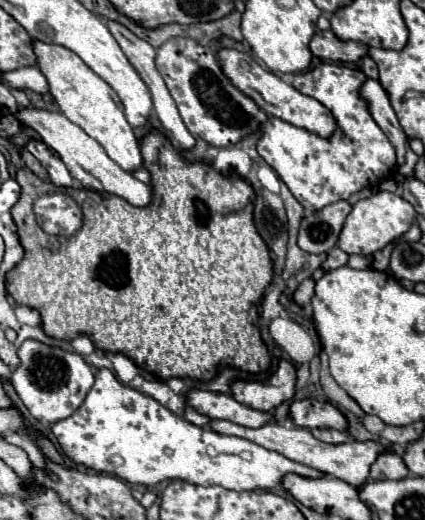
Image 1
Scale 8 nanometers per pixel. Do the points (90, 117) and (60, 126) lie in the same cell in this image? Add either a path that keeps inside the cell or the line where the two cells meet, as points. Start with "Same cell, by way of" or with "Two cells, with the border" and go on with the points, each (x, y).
Two cells, with the border (60, 111), (70, 122), (80, 126), (90, 138), (96, 140), (104, 148), (106, 154), (122, 170), (130, 173)

